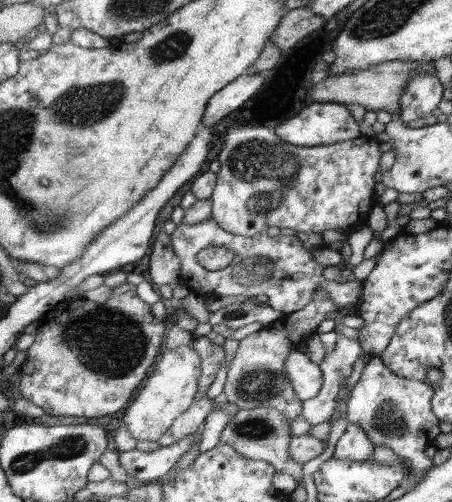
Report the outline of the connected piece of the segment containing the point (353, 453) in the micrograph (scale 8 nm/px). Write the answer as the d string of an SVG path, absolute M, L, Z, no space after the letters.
M348 422L344 434L339 438L333 452L338 460L366 461L375 451L375 445L364 432L364 428L356 422Z

